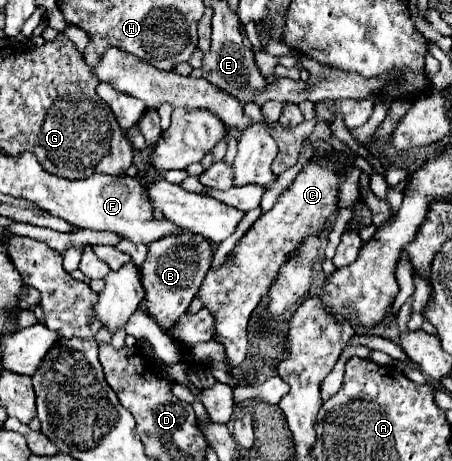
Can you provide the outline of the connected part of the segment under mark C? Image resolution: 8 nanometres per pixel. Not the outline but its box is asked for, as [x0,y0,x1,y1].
[198,152,338,368]

